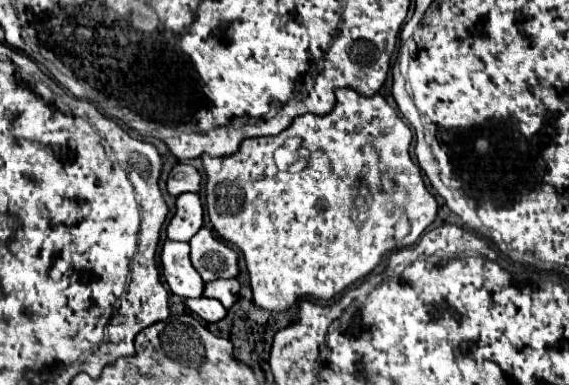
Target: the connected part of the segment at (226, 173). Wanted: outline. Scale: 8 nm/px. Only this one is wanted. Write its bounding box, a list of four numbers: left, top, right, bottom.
[202,89,438,311]

